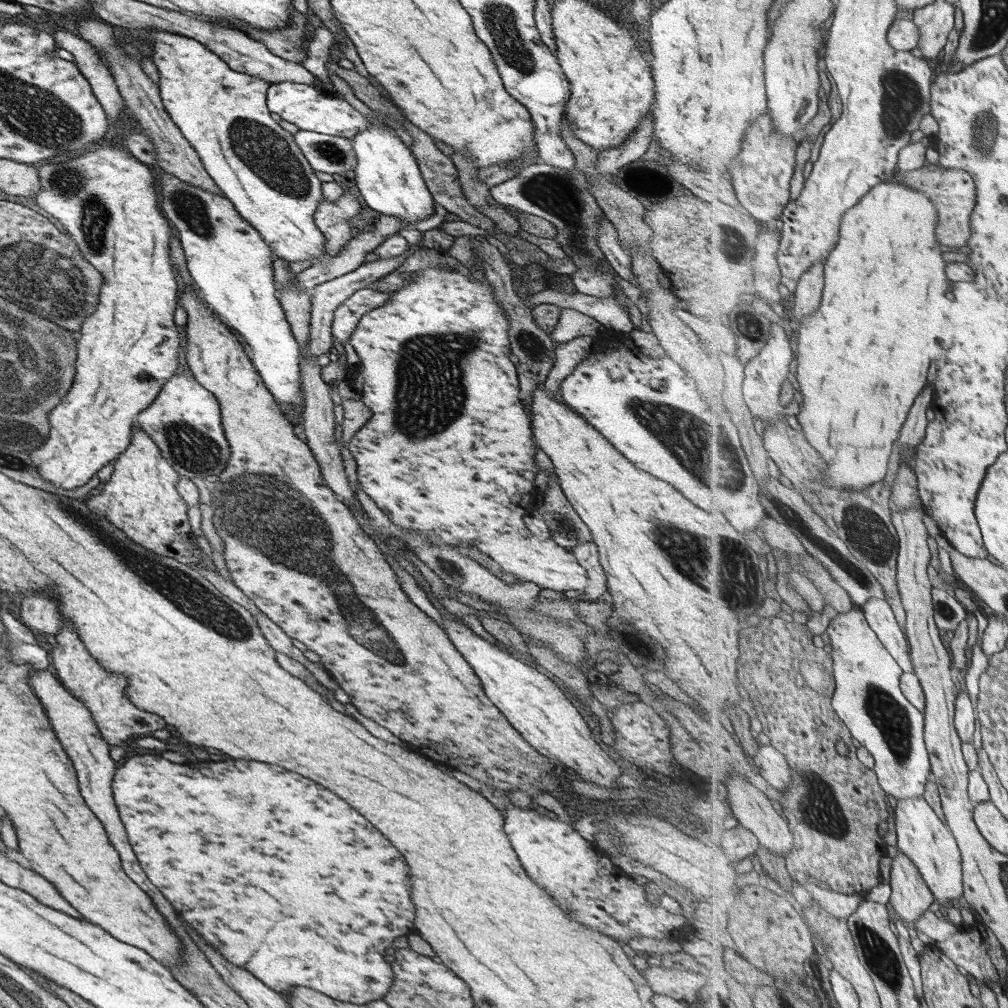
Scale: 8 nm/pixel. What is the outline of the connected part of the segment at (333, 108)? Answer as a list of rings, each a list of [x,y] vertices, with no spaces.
[[[293,82],[270,84],[266,90],[266,107],[269,112],[277,114],[281,120],[295,124],[298,130],[350,139],[368,128],[368,120],[343,98],[336,95],[327,96],[311,85]]]

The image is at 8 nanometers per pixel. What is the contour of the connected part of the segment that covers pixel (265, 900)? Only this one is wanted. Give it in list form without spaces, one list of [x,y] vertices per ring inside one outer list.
[[[143,754],[127,758],[125,762],[117,764],[114,770],[110,784],[113,801],[119,820],[124,826],[126,839],[131,844],[131,850],[135,852],[147,880],[170,902],[181,921],[193,927],[208,945],[221,953],[232,965],[248,970],[257,980],[283,998],[286,998],[286,992],[292,986],[309,987],[329,998],[358,1005],[385,997],[384,994],[392,983],[393,972],[383,960],[384,950],[392,946],[391,942],[397,936],[416,934],[412,923],[415,912],[409,900],[407,870],[401,854],[397,854],[397,850],[393,850],[393,846],[385,838],[381,838],[381,834],[377,834],[377,830],[373,830],[373,826],[369,826],[365,818],[361,818],[345,802],[341,802],[333,792],[317,786],[315,782],[309,782],[307,778],[301,778],[277,766],[269,766],[265,762],[230,760],[203,764],[208,768],[211,765],[213,772],[207,770],[205,774],[205,770],[197,770],[194,766],[191,768],[168,762],[160,756]]]

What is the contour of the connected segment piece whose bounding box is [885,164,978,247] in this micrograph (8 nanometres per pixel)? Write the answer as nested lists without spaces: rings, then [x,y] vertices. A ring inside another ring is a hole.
[[[926,164],[919,170],[901,171],[885,181],[901,181],[914,189],[928,194],[940,212],[940,222],[936,235],[940,244],[945,246],[968,246],[972,238],[972,216],[977,206],[977,183],[973,175],[965,169],[947,169],[938,165]]]

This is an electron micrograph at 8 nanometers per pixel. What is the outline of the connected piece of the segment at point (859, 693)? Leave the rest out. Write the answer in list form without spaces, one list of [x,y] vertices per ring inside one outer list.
[[[854,605],[851,612],[838,613],[832,619],[826,633],[833,649],[836,662],[837,692],[833,697],[833,706],[840,719],[849,727],[852,736],[871,752],[875,760],[876,776],[883,790],[898,802],[901,798],[924,797],[932,776],[931,759],[925,742],[925,712],[920,710],[907,698],[901,686],[904,676],[902,666],[891,654],[888,647],[878,637],[869,624],[861,607]]]

